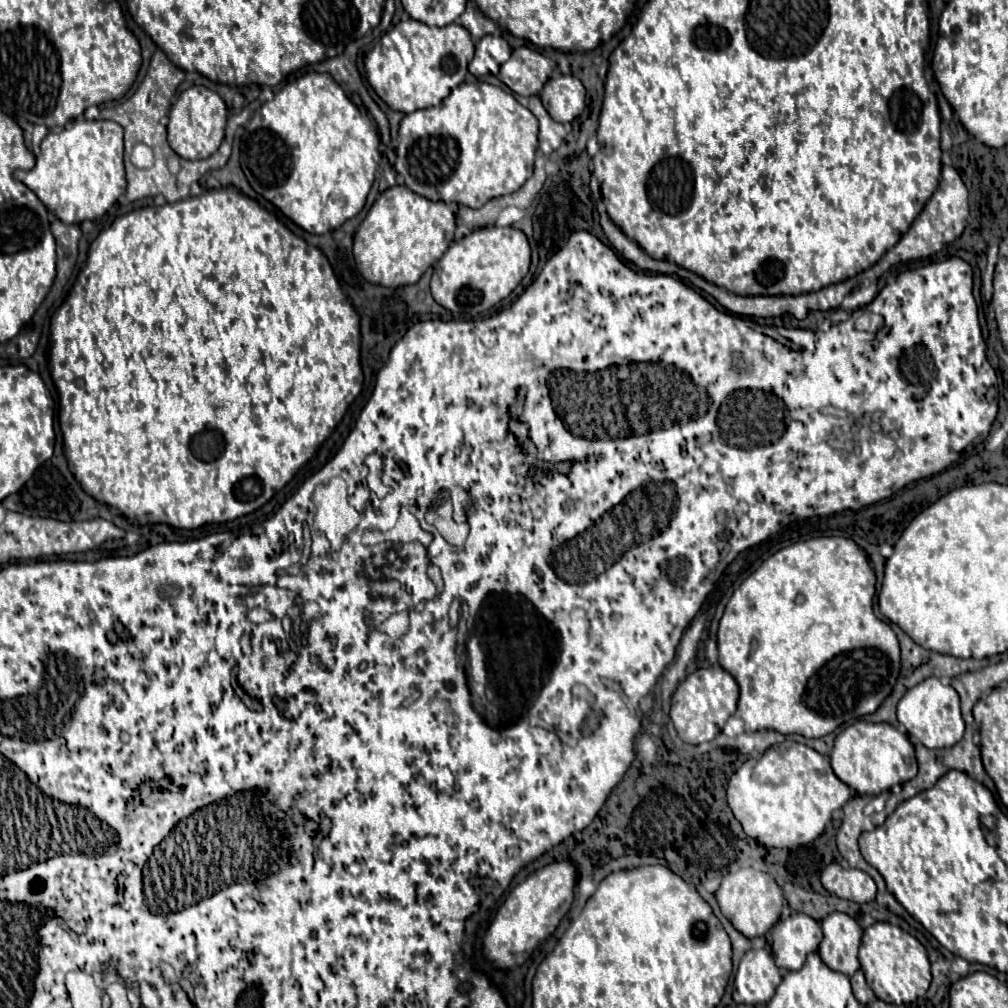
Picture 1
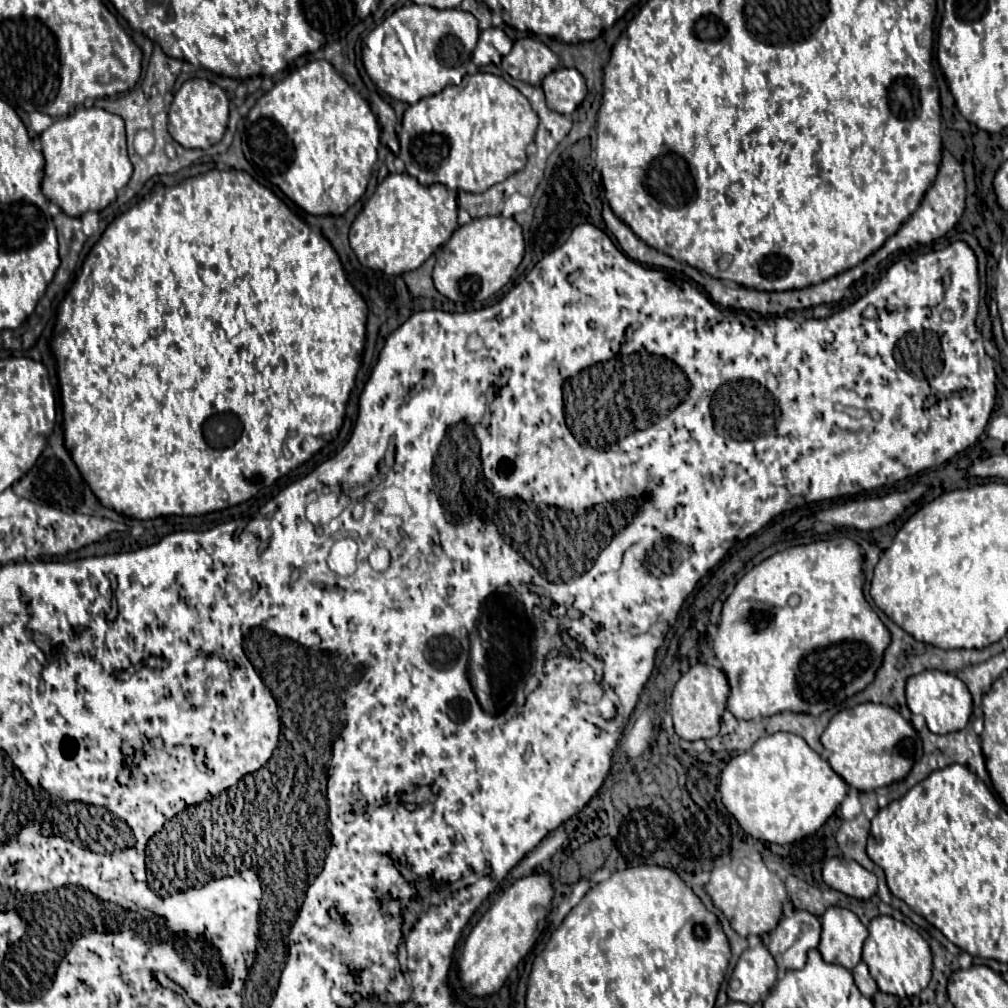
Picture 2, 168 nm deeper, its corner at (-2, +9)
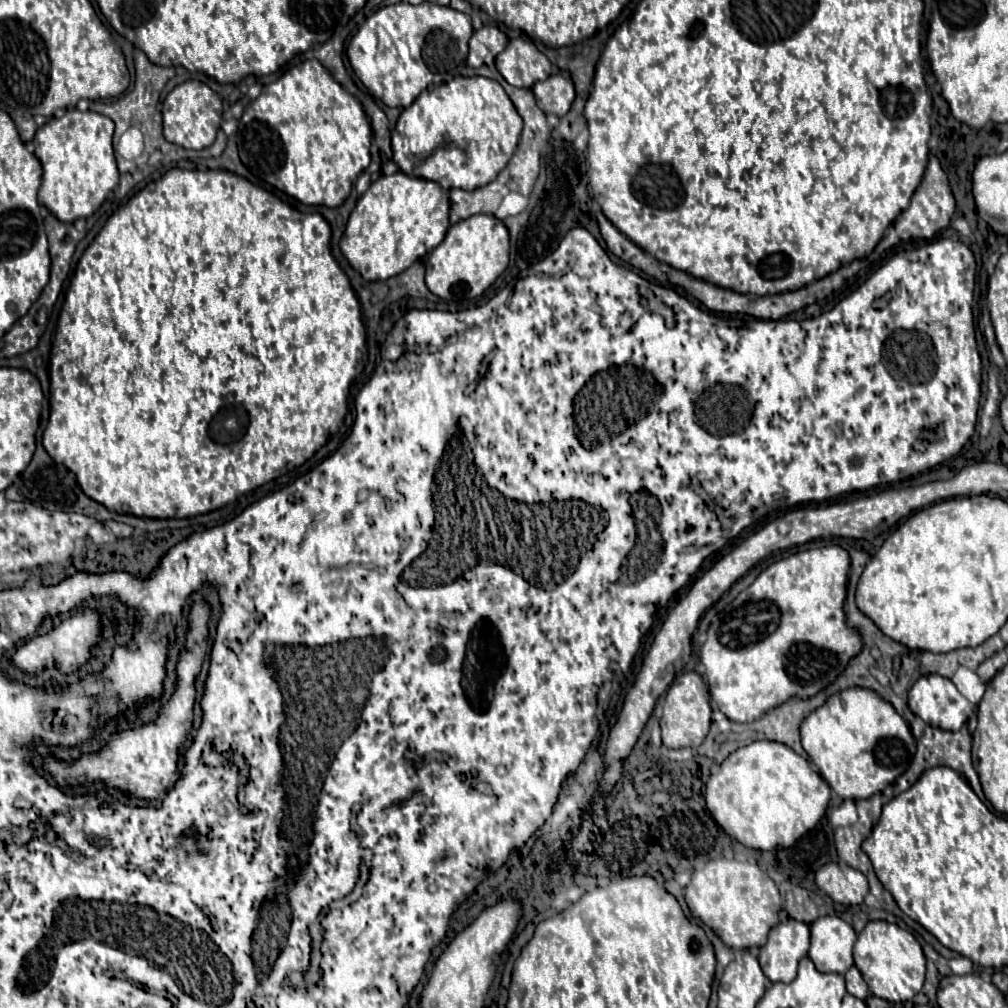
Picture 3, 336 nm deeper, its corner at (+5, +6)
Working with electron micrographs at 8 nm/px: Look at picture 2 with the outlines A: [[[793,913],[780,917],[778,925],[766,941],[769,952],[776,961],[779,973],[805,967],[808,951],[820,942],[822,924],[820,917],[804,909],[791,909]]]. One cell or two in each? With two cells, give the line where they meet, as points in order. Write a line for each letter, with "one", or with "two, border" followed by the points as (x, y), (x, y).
A: one

